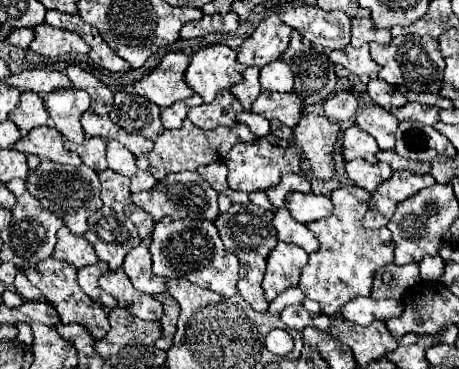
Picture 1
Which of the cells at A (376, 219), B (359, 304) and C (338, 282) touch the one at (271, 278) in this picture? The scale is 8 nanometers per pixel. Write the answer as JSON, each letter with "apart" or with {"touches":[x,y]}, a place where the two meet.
{"A":"apart","B":"apart","C":{"touches":[302,268]}}

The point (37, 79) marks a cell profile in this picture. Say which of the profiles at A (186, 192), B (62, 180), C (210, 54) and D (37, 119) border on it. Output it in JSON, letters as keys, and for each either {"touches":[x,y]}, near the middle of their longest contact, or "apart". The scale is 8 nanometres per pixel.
{"A":"apart","B":"apart","C":"apart","D":{"touches":[32,91]}}

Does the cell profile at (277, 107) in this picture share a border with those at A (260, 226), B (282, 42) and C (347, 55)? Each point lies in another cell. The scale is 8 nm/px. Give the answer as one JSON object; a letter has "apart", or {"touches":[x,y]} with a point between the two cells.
{"A":"apart","B":"apart","C":"apart"}

